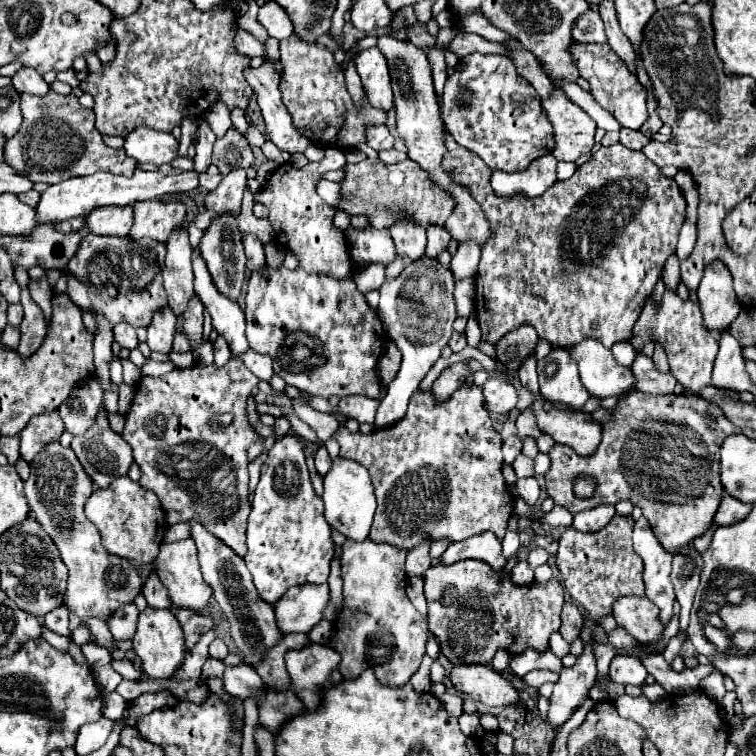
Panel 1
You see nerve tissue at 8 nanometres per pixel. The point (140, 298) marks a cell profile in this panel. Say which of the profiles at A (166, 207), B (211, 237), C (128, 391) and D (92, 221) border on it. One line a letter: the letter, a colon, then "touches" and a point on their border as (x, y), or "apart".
A: touches (134, 239)
B: apart
C: apart
D: touches (98, 234)

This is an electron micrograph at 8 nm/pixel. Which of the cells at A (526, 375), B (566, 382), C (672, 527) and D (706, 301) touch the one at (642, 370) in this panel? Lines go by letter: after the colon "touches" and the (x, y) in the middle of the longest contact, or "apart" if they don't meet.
A: apart
B: apart
C: touches (651, 393)
D: apart

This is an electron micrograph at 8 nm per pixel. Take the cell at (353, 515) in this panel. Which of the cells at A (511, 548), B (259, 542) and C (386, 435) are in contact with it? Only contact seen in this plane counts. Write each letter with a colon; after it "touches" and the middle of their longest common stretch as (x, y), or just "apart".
A: apart
B: touches (324, 514)
C: touches (372, 486)

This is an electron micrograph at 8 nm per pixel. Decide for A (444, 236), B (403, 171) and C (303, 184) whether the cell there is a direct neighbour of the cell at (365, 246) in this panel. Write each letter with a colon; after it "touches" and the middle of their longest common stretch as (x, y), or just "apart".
A: apart
B: touches (378, 228)
C: touches (349, 248)

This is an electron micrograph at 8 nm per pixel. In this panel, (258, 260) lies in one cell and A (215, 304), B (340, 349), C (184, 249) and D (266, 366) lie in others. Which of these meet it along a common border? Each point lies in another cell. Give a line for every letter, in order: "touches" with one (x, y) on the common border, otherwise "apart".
A: apart
B: touches (256, 270)
C: apart
D: apart

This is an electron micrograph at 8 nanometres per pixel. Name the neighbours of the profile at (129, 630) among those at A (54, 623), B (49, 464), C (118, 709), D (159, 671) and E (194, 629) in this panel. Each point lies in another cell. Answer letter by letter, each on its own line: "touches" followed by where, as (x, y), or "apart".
A: apart
B: touches (118, 608)
C: apart
D: touches (136, 625)
E: apart

